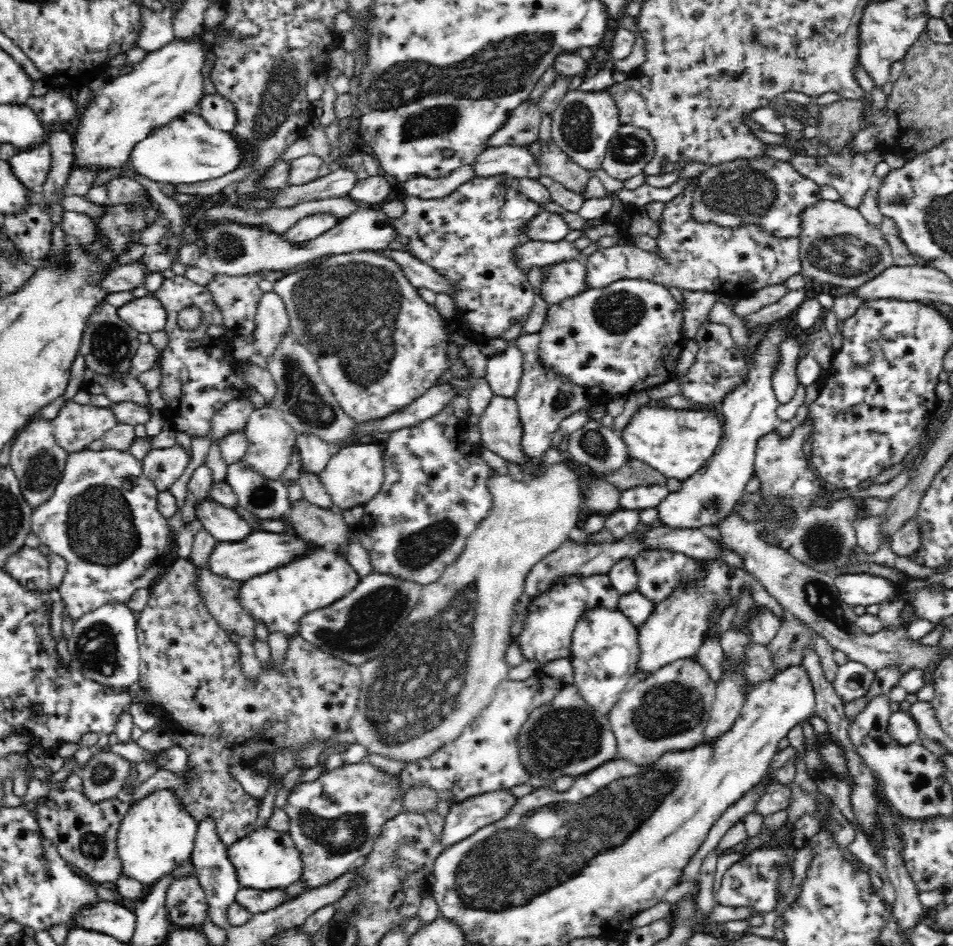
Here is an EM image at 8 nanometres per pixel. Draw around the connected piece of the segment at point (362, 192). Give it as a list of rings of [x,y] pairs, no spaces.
[[[372,175],[359,180],[347,197],[364,207],[375,207],[391,198],[392,187],[382,175]]]

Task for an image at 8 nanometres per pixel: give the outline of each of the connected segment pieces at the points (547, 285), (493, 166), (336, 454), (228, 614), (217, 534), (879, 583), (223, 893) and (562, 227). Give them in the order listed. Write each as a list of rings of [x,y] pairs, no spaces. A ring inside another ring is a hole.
[[[560,262],[544,269],[544,279],[537,292],[550,306],[590,289],[585,262]]]
[[[504,145],[488,147],[480,152],[473,162],[474,174],[478,178],[509,174],[515,178],[539,180],[541,170],[536,157],[527,147]]]
[[[356,443],[333,451],[327,468],[319,475],[326,493],[340,509],[352,509],[366,505],[380,493],[385,480],[384,454],[376,443]]]
[[[209,568],[197,570],[200,593],[204,595],[207,609],[224,630],[236,632],[255,640],[255,619],[242,607],[241,582],[214,574]]]
[[[211,498],[200,502],[200,506],[197,507],[196,517],[202,522],[203,528],[206,531],[210,531],[210,535],[219,542],[242,542],[246,538],[250,537],[254,532],[252,526],[242,519],[242,516],[238,516],[234,508],[228,508],[222,504],[213,501]]]
[[[845,573],[834,578],[839,598],[849,606],[869,607],[880,605],[895,598],[892,583],[870,573]]]
[[[204,819],[201,825],[197,825],[197,835],[195,838],[195,847],[191,854],[191,863],[194,865],[195,874],[199,878],[200,884],[205,892],[208,905],[208,916],[210,920],[218,926],[218,928],[229,928],[227,919],[227,910],[235,901],[235,894],[242,886],[236,878],[234,865],[226,855],[227,846],[220,843],[218,835],[216,835],[216,827],[212,819]]]
[[[540,211],[523,230],[532,241],[558,242],[570,232],[568,222],[554,212]]]

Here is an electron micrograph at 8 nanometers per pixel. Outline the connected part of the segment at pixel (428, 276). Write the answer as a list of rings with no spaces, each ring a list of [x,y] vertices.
[[[389,247],[384,250],[372,250],[385,258],[388,258],[392,263],[404,272],[404,277],[412,283],[417,289],[428,288],[434,293],[450,294],[452,285],[448,283],[446,277],[440,277],[432,266],[428,266],[421,262],[416,256],[408,253],[408,251],[393,250]]]

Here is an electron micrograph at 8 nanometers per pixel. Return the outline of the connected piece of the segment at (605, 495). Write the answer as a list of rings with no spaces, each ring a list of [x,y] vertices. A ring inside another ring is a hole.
[[[601,476],[588,480],[584,493],[586,493],[584,494],[586,508],[594,510],[595,514],[607,516],[621,510],[622,491],[618,491],[616,486],[603,481]]]

